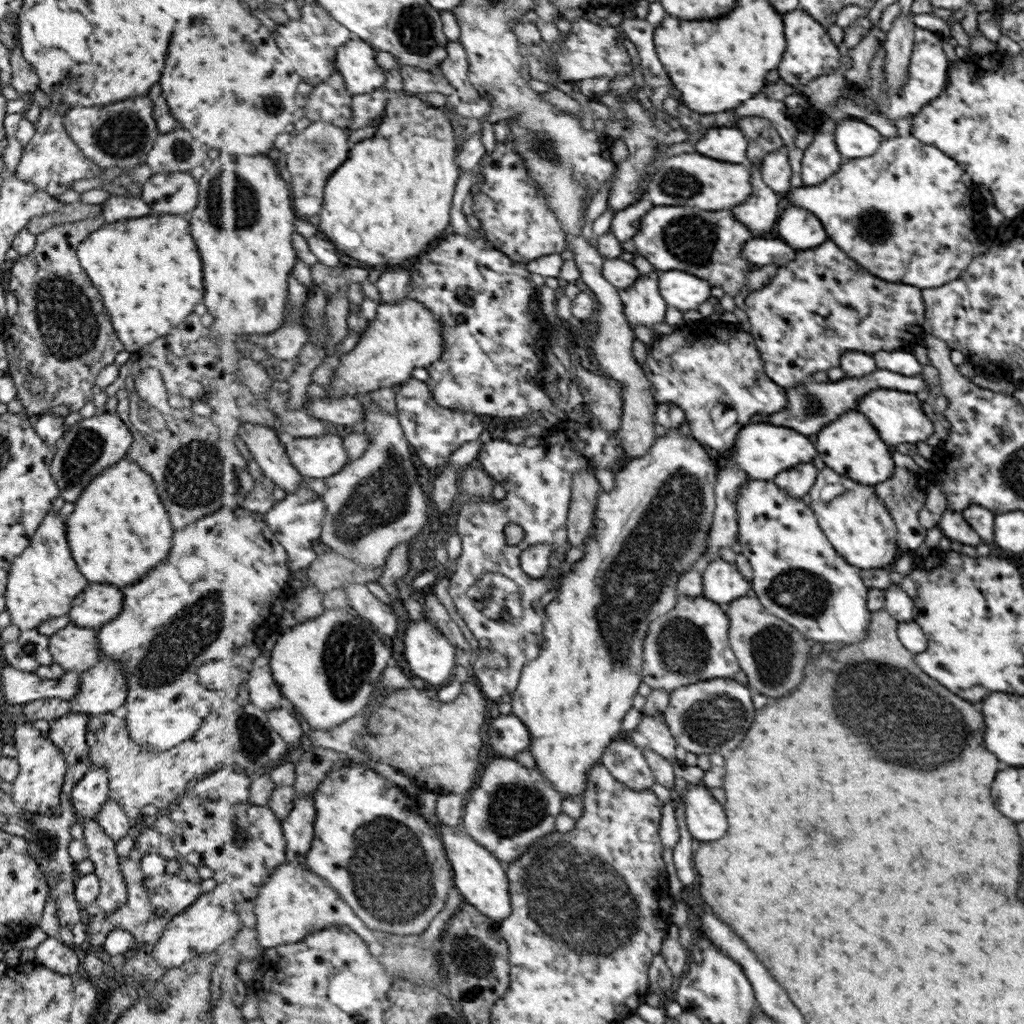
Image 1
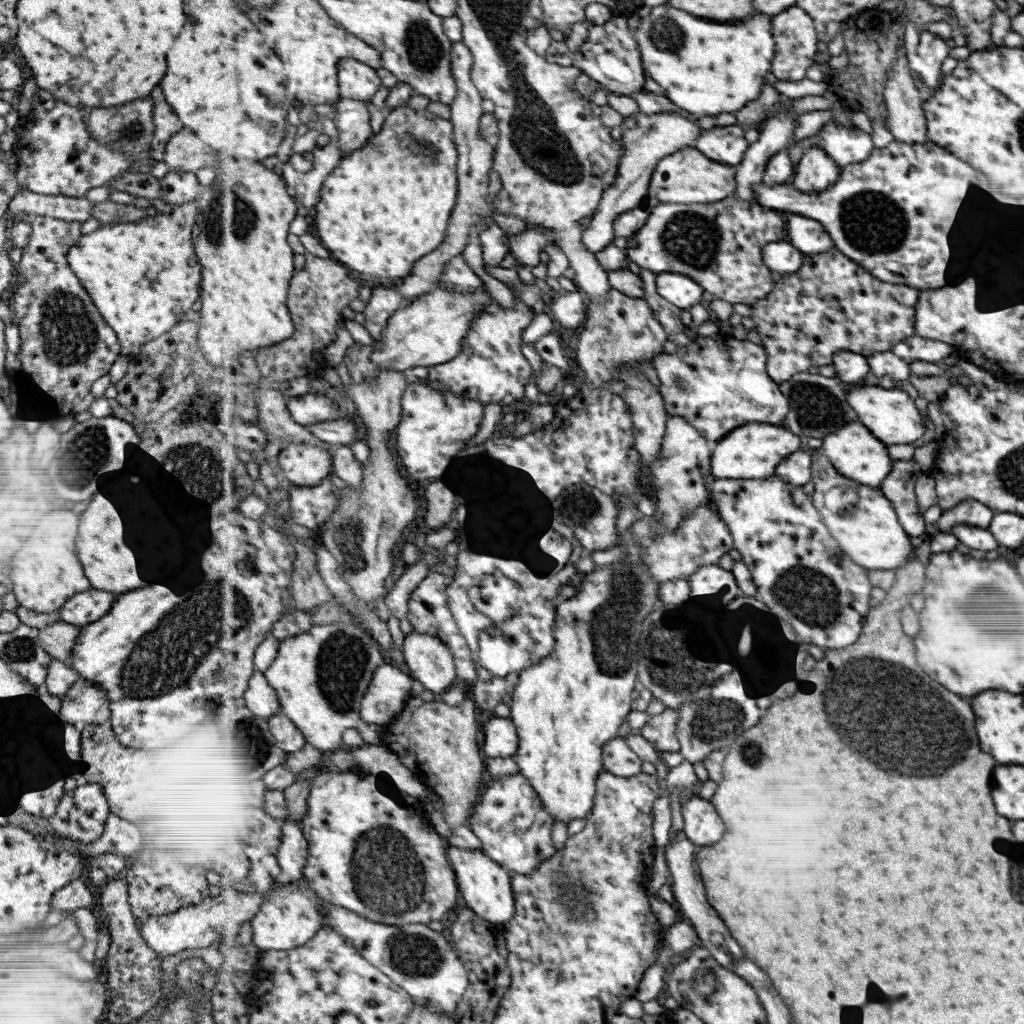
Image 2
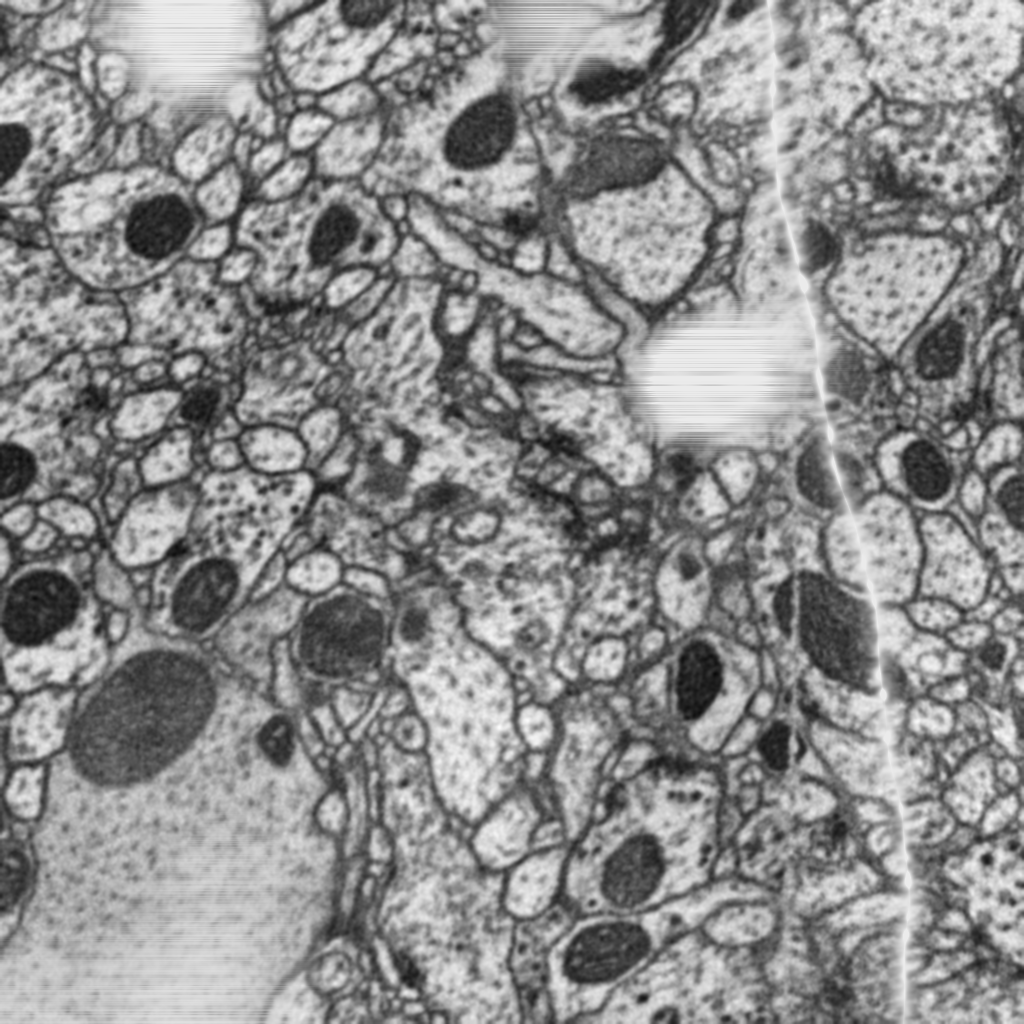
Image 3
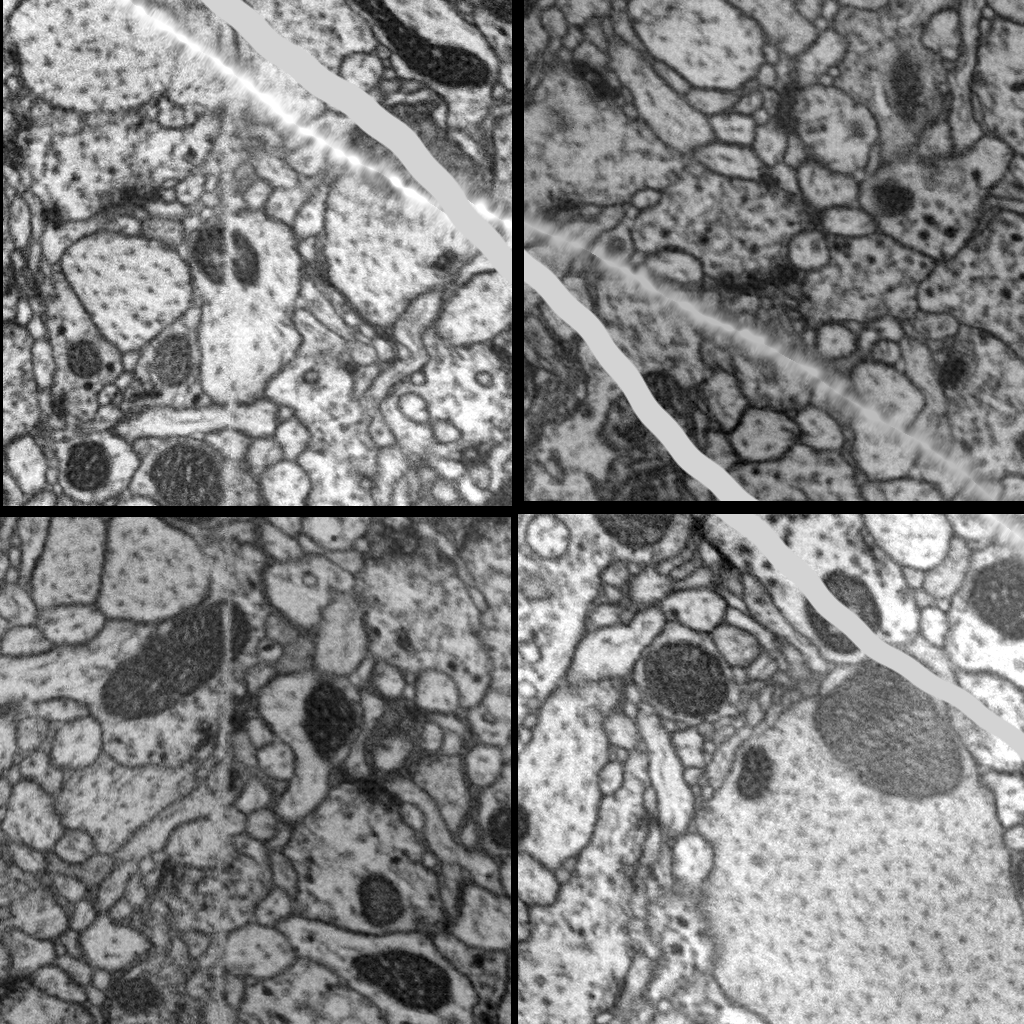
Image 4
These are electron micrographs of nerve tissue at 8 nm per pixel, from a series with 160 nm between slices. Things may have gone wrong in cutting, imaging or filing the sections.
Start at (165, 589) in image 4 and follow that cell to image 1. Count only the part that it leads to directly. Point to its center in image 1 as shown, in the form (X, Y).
(118, 531)

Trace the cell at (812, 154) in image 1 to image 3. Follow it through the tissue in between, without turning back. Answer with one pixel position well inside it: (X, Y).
(221, 195)

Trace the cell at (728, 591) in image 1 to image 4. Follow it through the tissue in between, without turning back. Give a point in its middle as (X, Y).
(704, 608)

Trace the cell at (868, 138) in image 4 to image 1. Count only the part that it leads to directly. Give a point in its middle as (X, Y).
(857, 139)

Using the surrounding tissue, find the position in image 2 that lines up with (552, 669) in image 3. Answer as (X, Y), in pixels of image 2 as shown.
(483, 683)

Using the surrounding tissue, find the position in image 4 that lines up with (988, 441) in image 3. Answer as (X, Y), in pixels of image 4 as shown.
(23, 437)

